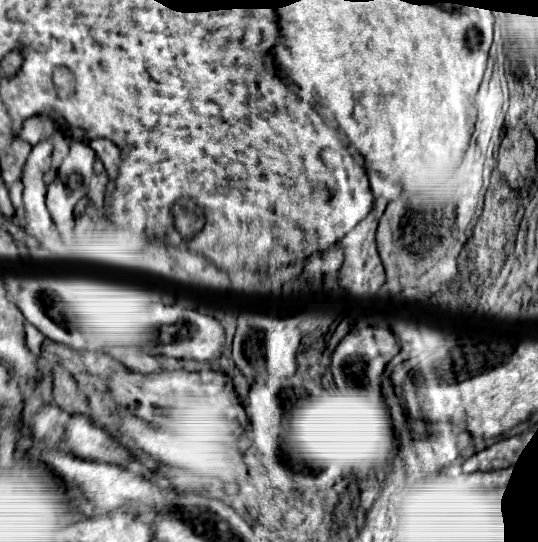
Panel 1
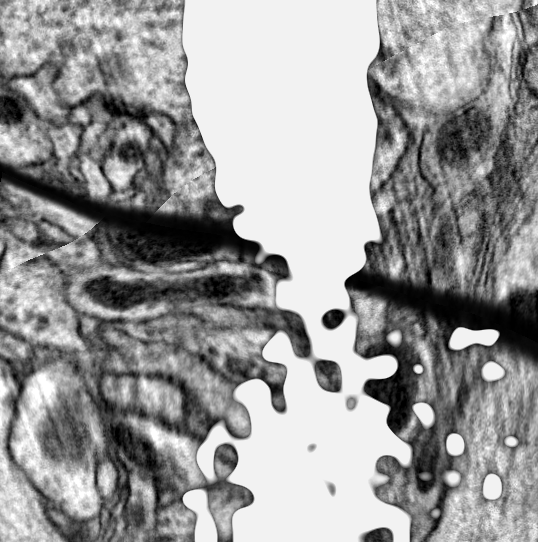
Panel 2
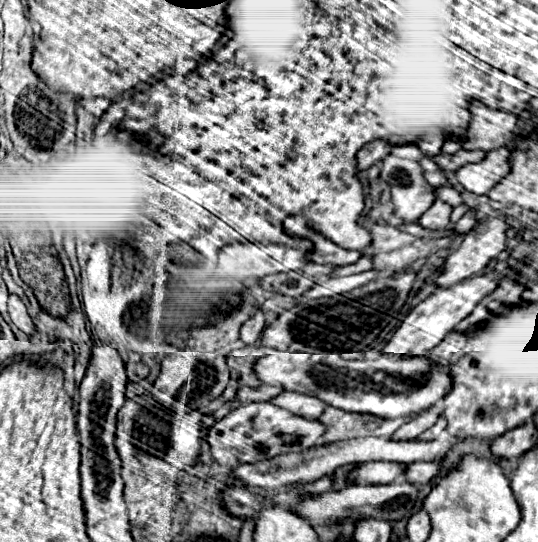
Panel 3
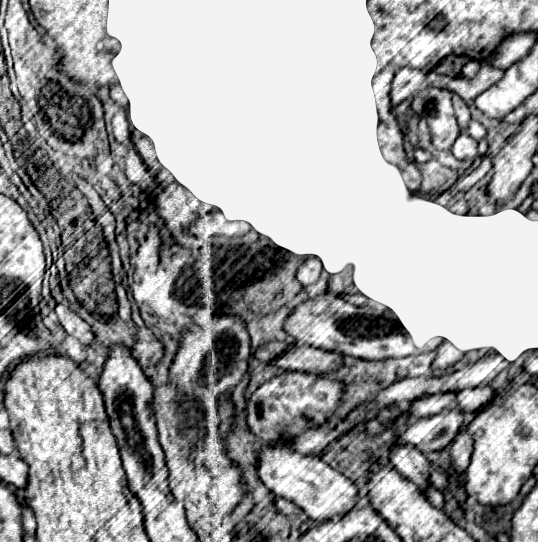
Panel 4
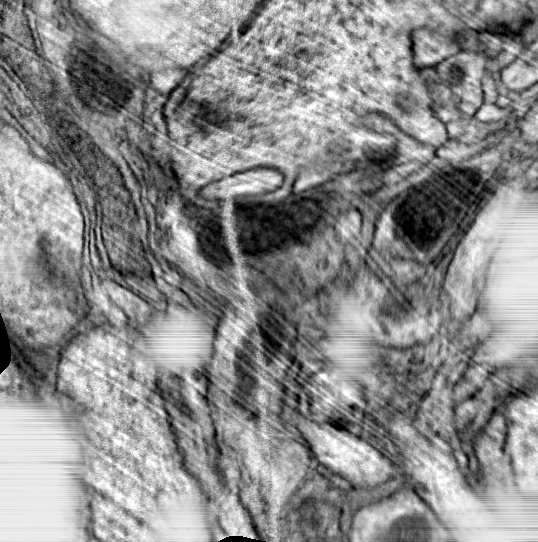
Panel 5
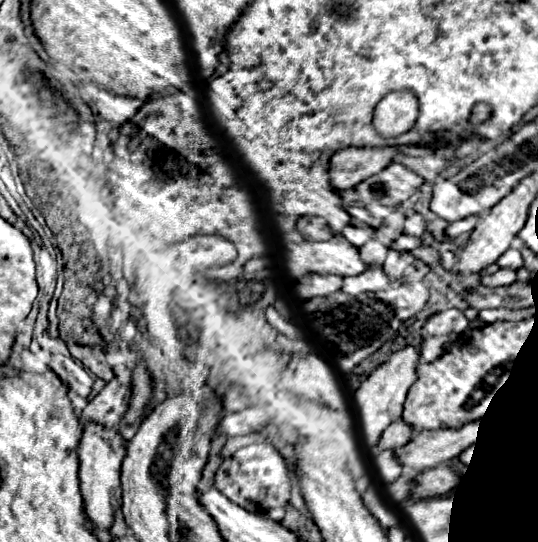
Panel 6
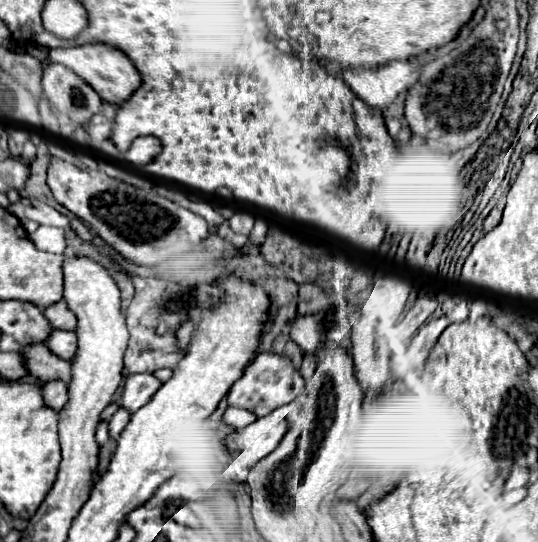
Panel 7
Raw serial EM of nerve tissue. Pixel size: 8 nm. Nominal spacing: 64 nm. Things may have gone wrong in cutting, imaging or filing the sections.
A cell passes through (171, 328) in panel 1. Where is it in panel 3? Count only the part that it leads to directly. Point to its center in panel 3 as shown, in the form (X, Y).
(387, 388)

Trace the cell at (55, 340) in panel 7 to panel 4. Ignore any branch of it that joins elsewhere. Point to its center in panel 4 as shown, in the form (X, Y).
(430, 406)

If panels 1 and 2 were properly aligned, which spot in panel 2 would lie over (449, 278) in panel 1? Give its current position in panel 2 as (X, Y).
(490, 174)

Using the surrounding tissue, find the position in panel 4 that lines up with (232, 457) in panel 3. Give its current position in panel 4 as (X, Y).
(271, 430)

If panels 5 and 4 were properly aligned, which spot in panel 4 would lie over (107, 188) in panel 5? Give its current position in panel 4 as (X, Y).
(76, 224)

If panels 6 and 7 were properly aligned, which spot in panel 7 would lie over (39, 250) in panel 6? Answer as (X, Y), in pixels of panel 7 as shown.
(457, 266)

